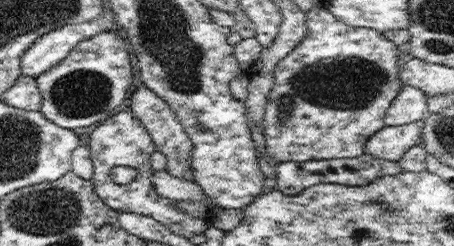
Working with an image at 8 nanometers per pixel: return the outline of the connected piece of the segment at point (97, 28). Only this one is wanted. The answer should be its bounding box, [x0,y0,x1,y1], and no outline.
[21,18,109,79]

